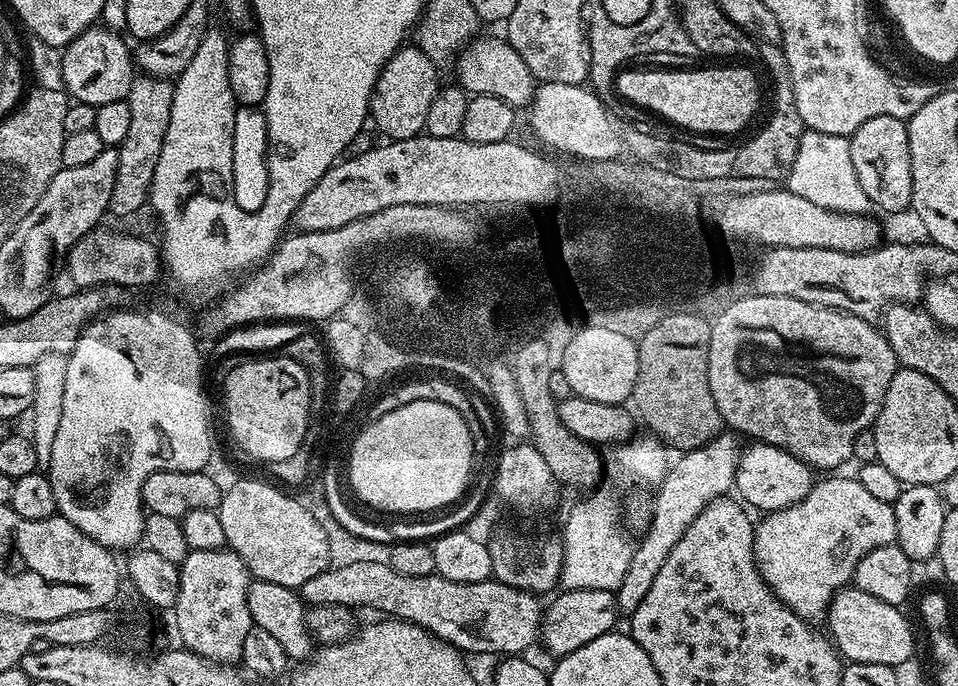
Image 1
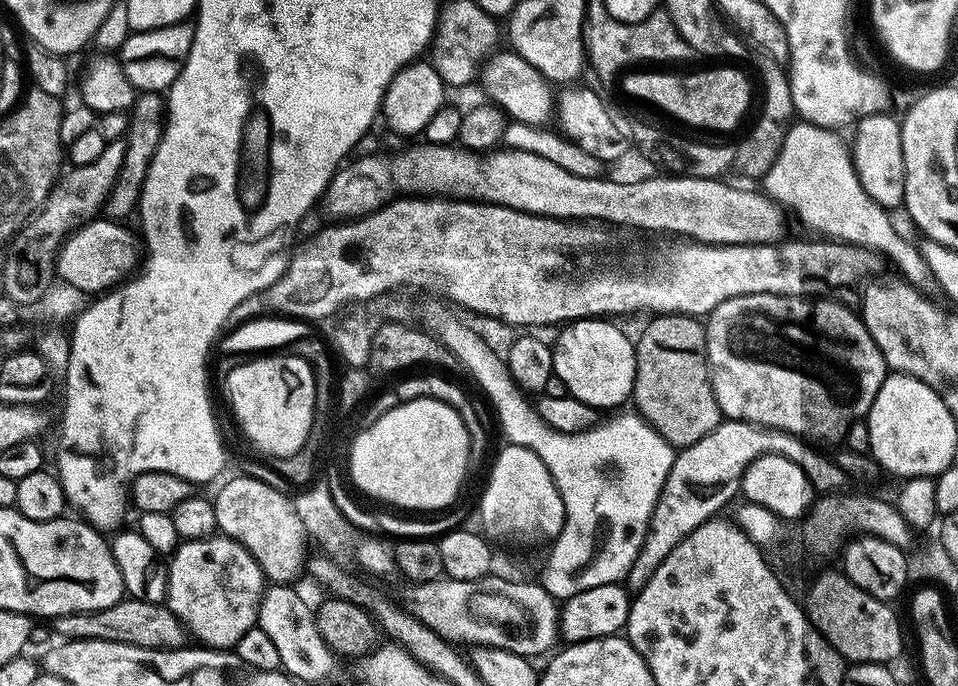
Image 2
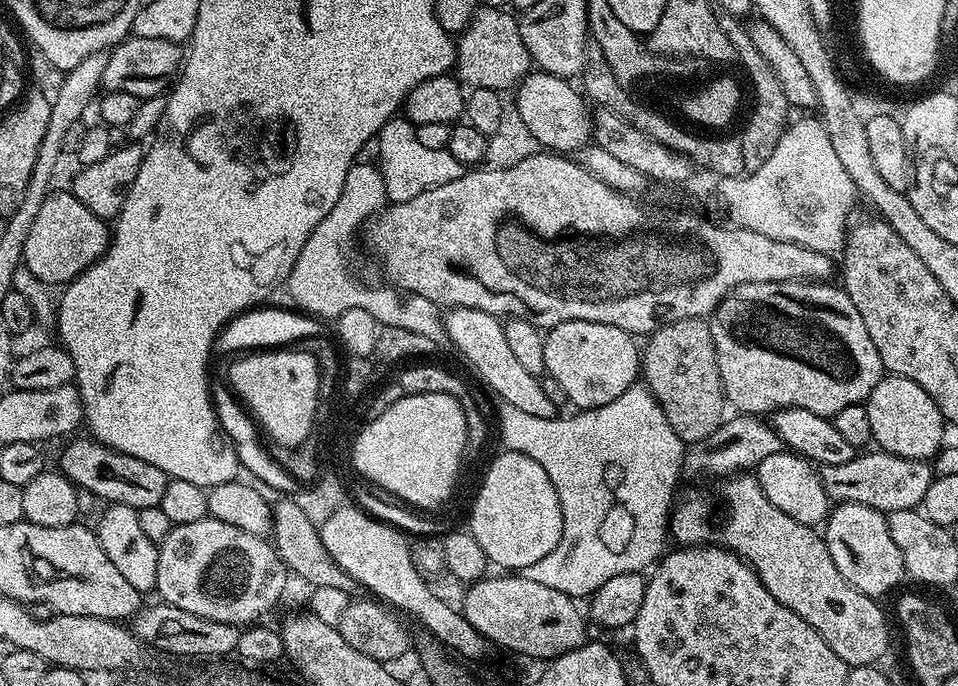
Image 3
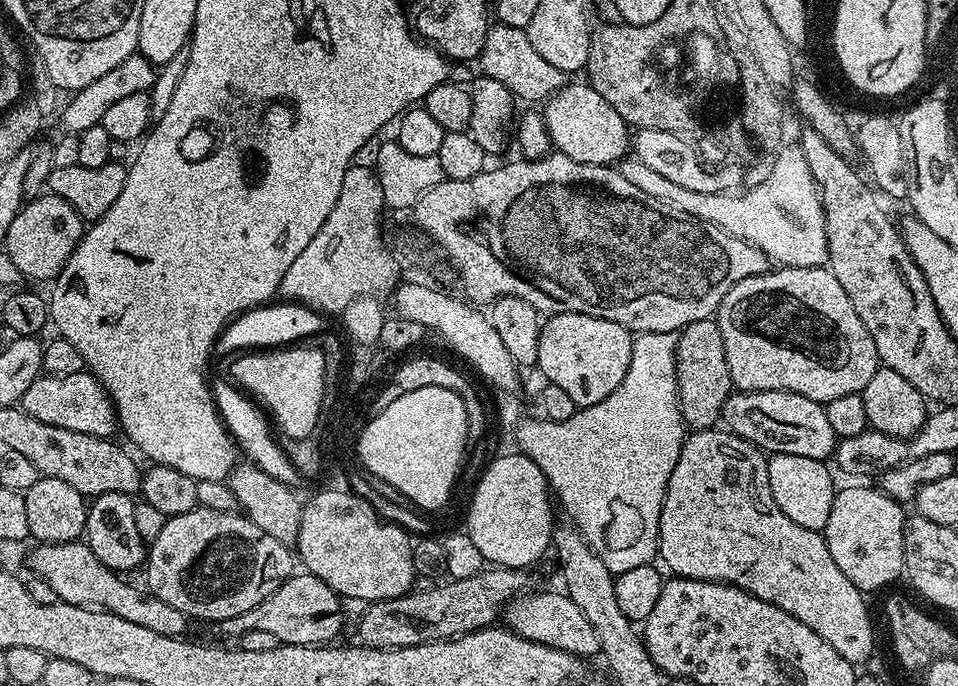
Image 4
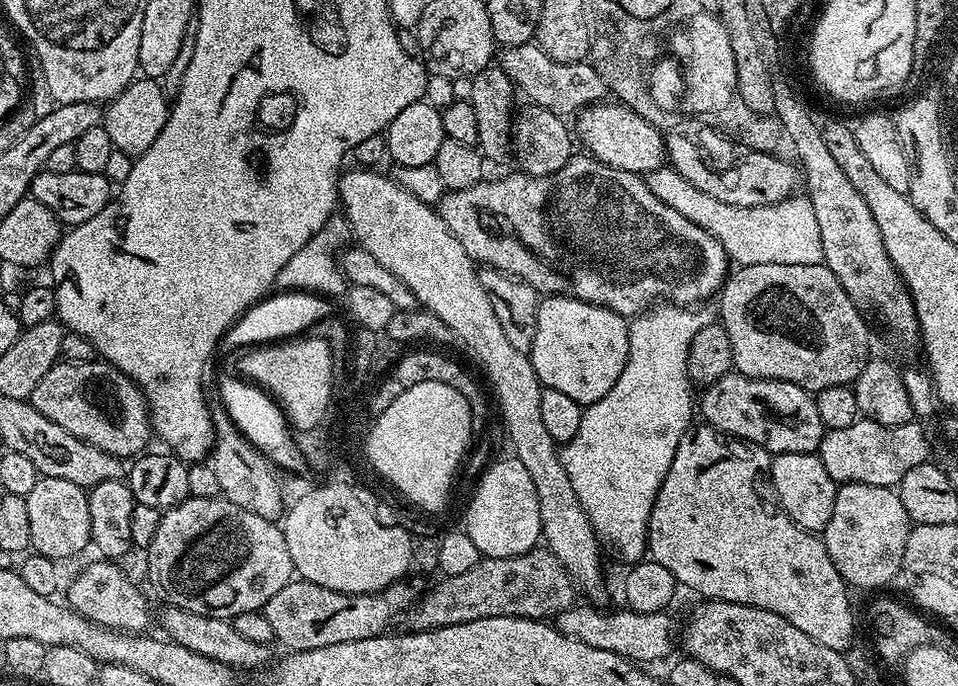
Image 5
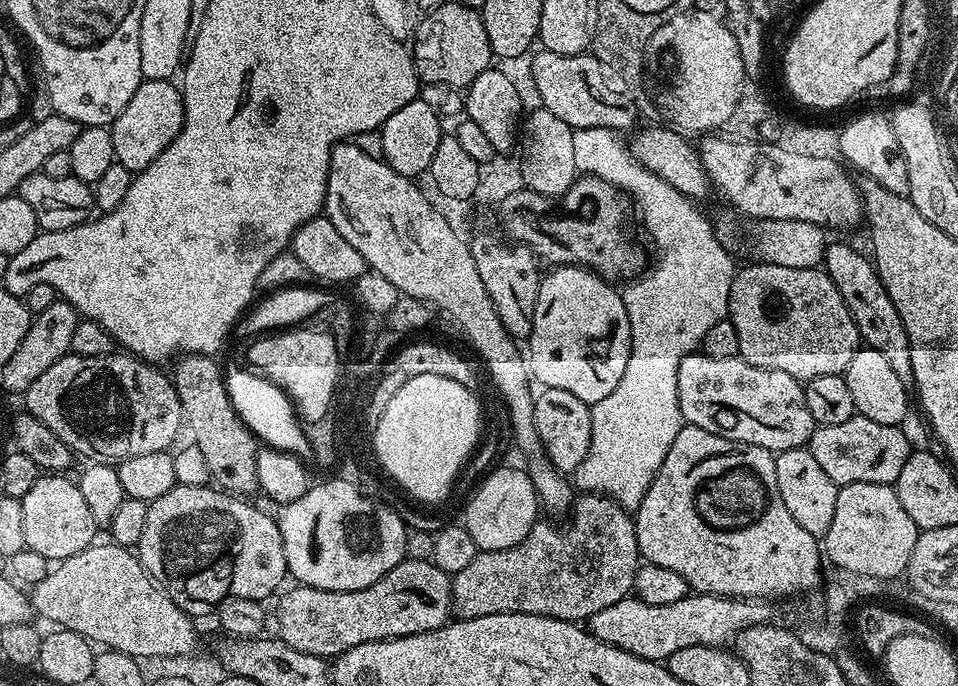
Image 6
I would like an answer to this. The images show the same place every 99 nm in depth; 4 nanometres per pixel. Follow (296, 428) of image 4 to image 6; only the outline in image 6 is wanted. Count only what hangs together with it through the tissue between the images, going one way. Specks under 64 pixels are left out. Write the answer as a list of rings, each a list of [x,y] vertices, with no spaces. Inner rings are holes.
[[[296,326],[291,330],[280,330],[275,334],[264,334],[248,348],[247,363],[274,386],[278,387],[289,397],[299,419],[311,422],[321,419],[320,412],[328,408],[328,396],[335,393],[336,363],[340,360],[339,351],[336,349],[334,338],[326,330],[315,332],[312,326]]]

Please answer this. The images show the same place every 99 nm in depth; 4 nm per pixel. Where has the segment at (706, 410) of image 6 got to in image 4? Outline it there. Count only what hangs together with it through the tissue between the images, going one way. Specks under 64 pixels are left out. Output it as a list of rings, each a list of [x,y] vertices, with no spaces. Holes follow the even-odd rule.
[[[782,390],[733,391],[724,403],[722,424],[727,431],[749,440],[768,454],[798,454],[798,458],[827,461],[835,453],[838,437],[826,419],[823,404],[802,394]]]

